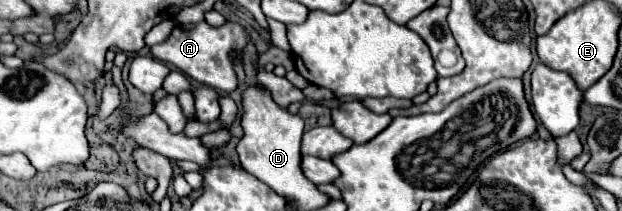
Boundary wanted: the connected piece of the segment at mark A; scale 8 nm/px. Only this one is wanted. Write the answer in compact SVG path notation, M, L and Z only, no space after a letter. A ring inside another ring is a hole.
M200 22L200 24L188 24L188 26L176 24L170 38L162 44L152 46L150 50L152 50L154 58L176 66L188 78L192 78L204 86L210 86L218 92L230 94L238 86L238 78L232 70L230 52L232 52L232 48L242 50L244 46L246 46L246 30L242 26L238 26L234 22L226 22L224 26L214 28L214 26L208 26L206 22Z

